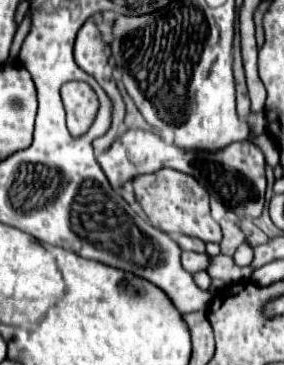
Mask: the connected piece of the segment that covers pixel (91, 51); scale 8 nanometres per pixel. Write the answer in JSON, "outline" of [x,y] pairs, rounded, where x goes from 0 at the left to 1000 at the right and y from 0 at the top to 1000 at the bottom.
{"outline":[[[303,55],[303,66],[282,77],[282,88],[268,99],[268,126],[261,126],[268,175],[296,197],[331,208],[345,219],[345,230],[387,258],[387,268],[401,279],[401,334],[394,334],[387,362],[324,392],[338,422],[366,416],[394,400],[401,378],[415,373],[415,351],[444,318],[444,290],[437,290],[437,274],[423,263],[408,225],[394,219],[394,181],[380,175],[366,132],[373,132],[373,121],[359,110],[352,82],[338,77],[338,66],[324,55]]]}

